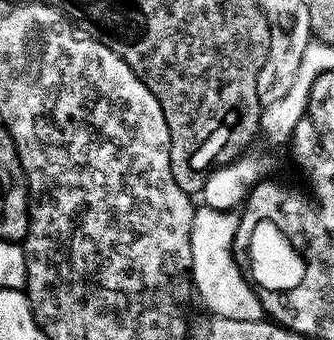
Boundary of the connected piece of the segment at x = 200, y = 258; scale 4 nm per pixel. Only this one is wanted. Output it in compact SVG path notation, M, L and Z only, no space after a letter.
M201 204L193 210L191 223L191 257L193 288L197 296L217 318L236 321L263 319L263 303L259 294L244 274L237 261L233 247L240 227L237 212L214 210L208 204Z

